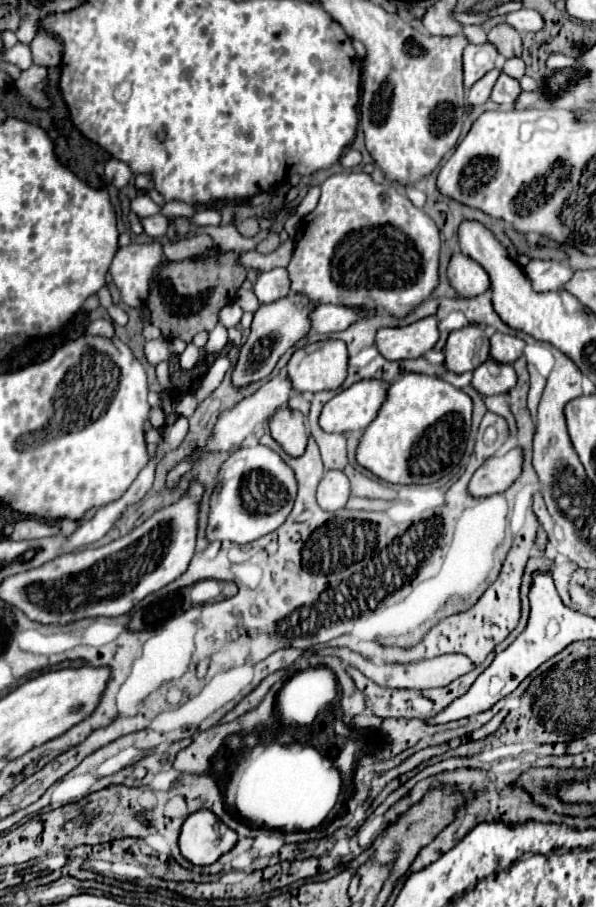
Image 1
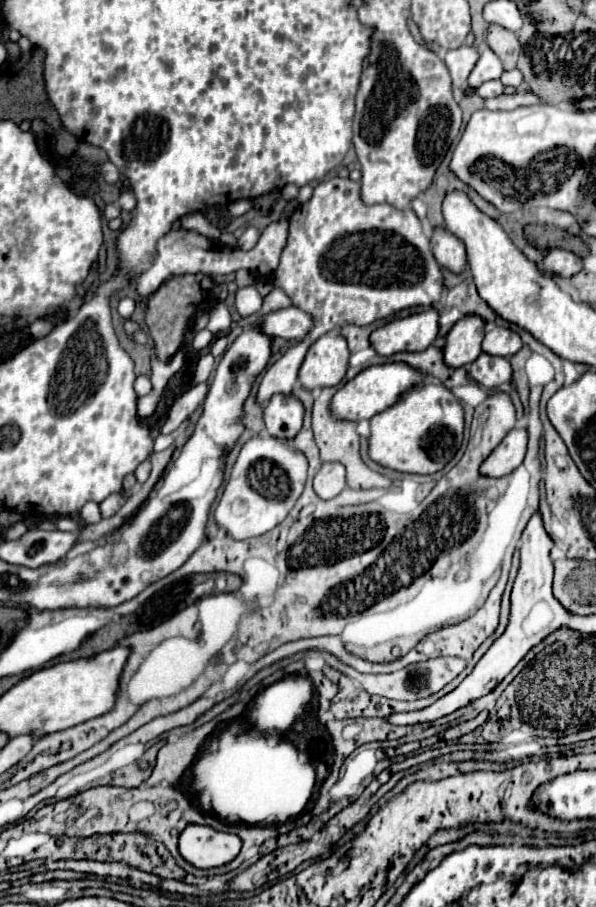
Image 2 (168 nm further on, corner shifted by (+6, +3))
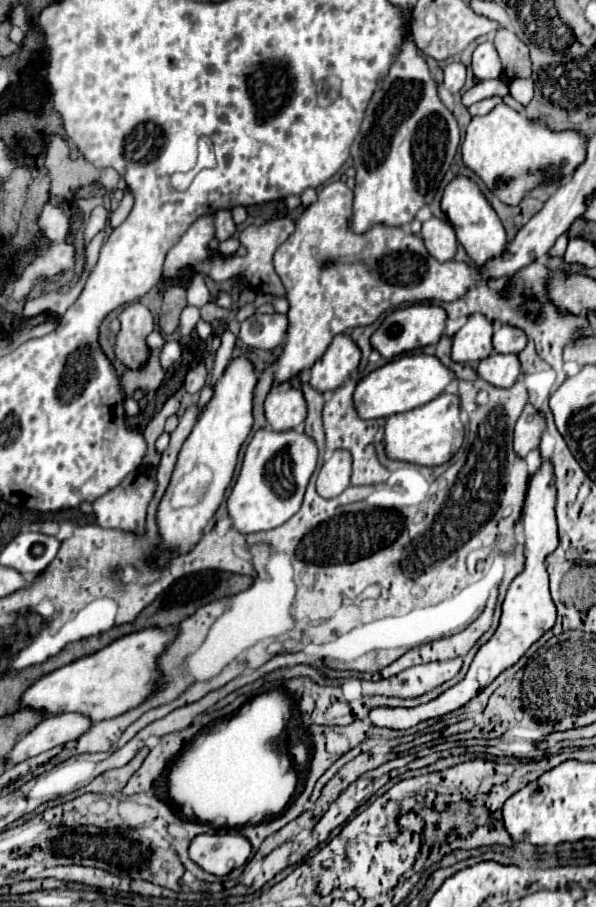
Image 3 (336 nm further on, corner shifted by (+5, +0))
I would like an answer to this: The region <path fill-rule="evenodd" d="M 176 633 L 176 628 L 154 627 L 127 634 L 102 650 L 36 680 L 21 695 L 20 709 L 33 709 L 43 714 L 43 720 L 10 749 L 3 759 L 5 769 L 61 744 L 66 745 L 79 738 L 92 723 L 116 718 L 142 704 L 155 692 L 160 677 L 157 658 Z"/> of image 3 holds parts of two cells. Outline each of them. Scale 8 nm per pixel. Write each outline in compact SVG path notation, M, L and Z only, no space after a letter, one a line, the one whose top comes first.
M154 627L122 636L102 650L36 680L21 695L20 709L33 709L43 714L43 718L68 713L81 714L92 723L116 718L136 708L155 692L160 677L157 658L174 640L176 633L176 628Z
M59 714L43 718L35 728L22 736L8 755L3 759L5 769L11 769L15 764L43 754L61 744L66 745L70 740L76 740L90 728L92 722L81 714Z

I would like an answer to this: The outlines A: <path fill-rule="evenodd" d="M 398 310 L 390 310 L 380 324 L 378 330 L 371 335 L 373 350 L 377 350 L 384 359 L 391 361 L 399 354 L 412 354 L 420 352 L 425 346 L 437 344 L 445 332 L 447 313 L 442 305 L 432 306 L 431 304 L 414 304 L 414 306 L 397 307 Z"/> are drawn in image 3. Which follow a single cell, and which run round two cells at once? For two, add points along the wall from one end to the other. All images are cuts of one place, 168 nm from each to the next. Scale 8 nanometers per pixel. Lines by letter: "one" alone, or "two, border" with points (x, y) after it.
A: one

